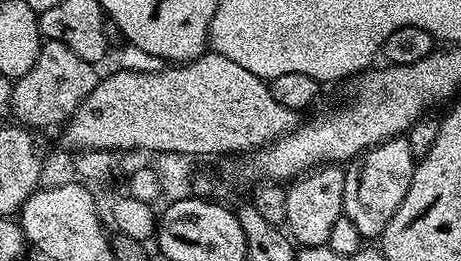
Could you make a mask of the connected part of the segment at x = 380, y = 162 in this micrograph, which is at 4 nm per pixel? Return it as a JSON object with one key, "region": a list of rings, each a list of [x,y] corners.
{"region":[[[405,137],[387,139],[346,164],[343,218],[357,225],[357,233],[361,233],[364,241],[375,241],[382,236],[385,225],[389,225],[393,213],[397,213],[397,205],[401,205],[401,201],[405,201],[405,193],[409,193],[415,165],[416,160],[411,157],[409,141]]]}

